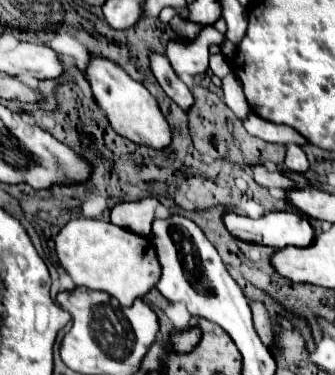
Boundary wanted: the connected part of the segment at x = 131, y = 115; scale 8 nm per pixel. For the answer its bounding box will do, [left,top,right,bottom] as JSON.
[86,57,170,149]

